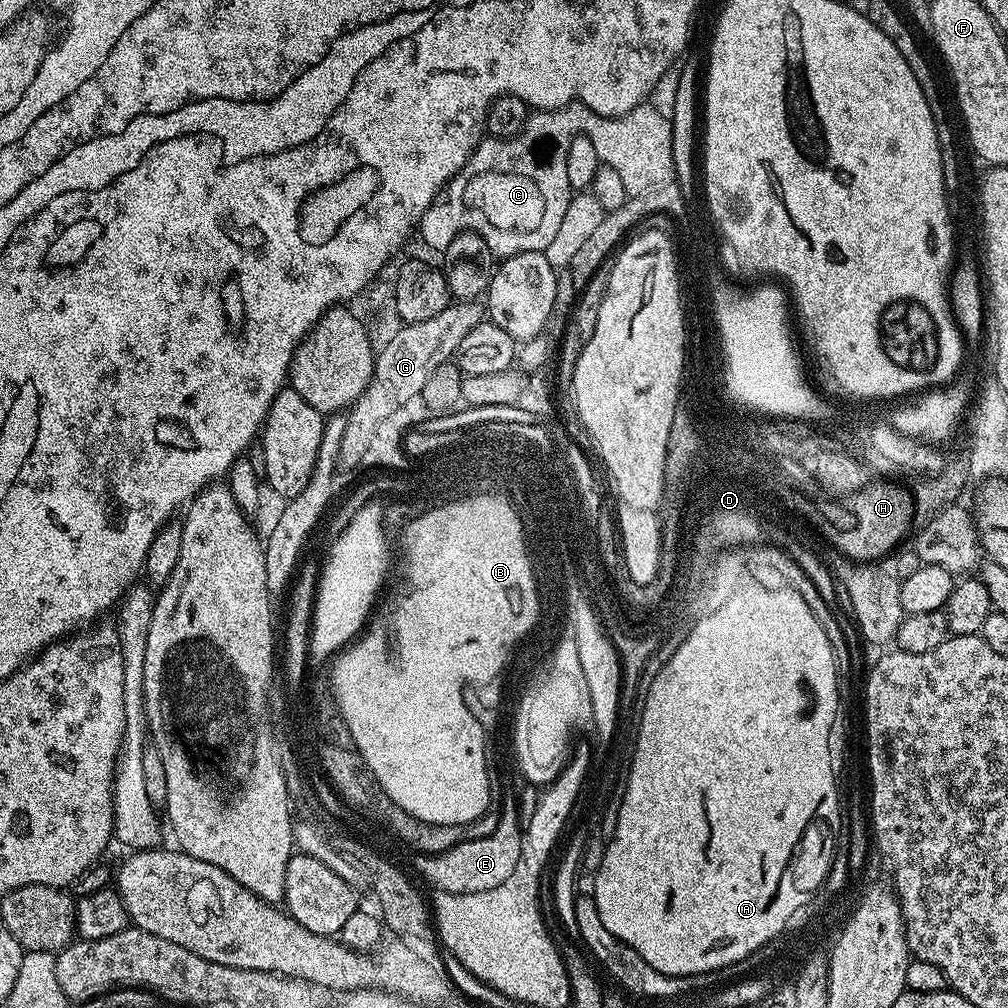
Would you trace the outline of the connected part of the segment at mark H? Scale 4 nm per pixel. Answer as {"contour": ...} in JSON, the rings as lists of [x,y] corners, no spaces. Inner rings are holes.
{"contour":[[[876,478],[873,484],[861,487],[856,495],[860,497],[860,508],[856,508],[856,528],[860,532],[844,532],[844,536],[836,536],[840,547],[835,551],[848,557],[849,560],[876,562],[888,555],[897,547],[896,544],[913,527],[916,515],[913,495],[907,487],[893,482],[888,478]]]}

